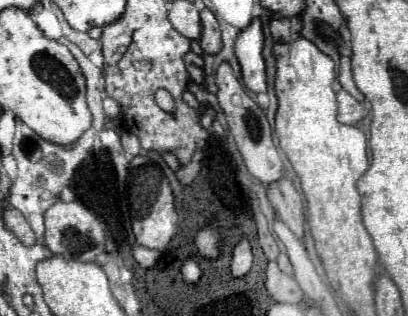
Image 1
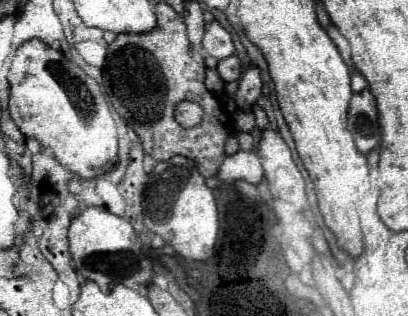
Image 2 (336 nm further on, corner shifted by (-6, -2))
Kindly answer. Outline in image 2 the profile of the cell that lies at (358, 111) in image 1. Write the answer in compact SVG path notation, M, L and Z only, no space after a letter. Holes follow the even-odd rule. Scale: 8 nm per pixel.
M368 89L352 95L348 119L356 147L362 153L372 151L380 143L380 129L376 117L376 101Z

